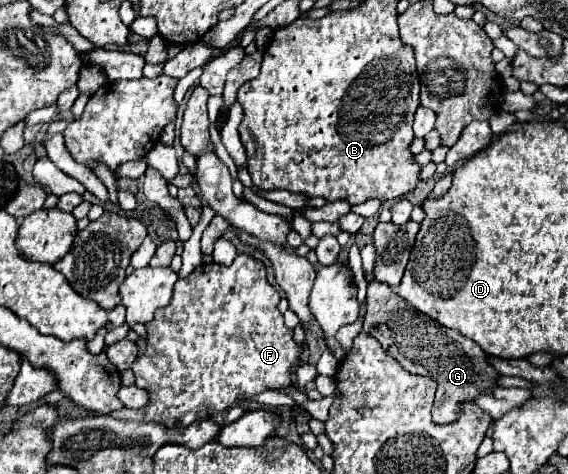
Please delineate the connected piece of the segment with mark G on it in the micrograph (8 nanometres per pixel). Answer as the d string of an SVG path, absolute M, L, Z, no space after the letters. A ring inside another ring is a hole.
M371 281L367 289L367 315L363 319L363 331L375 337L381 347L403 365L405 371L437 381L433 403L433 421L437 425L455 423L465 403L475 403L479 395L499 387L499 371L489 363L489 355L475 345L475 341L459 331L431 321L431 317L423 313L415 313L415 309L411 309L393 287L379 281Z

